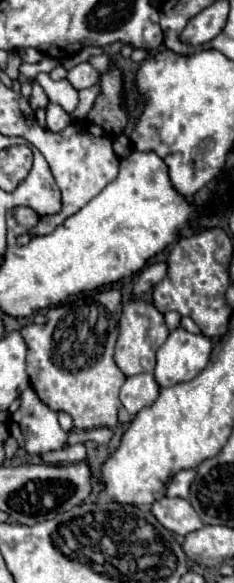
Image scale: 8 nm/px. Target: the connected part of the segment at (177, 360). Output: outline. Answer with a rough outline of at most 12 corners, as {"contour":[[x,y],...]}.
{"contour":[[184,328],[156,350],[154,378],[168,388],[192,380],[212,342]]}

